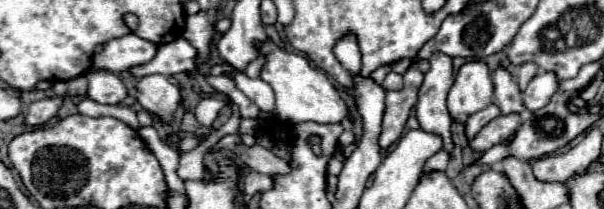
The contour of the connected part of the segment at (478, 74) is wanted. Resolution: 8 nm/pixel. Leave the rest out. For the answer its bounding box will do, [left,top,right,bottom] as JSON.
[447,60,493,122]

